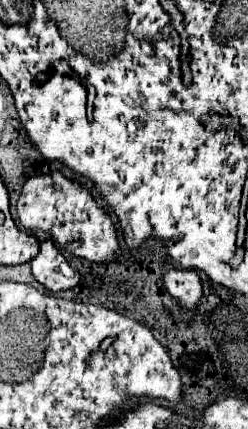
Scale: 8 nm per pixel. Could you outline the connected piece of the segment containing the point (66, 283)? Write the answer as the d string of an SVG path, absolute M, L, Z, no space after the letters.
M43 240L39 254L31 260L33 266L33 276L51 292L61 292L61 290L69 290L73 286L79 284L81 277L76 274L73 278L66 278L59 272L59 264L65 258L61 256L61 252L53 246L51 240Z

